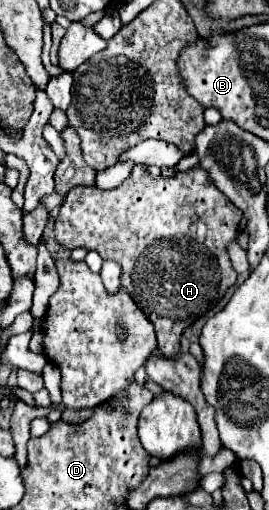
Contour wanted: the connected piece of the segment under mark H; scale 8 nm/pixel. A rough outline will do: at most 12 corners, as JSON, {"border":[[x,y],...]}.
{"border":[[203,168],[77,186],[55,240],[123,268],[173,358],[237,280]]}

